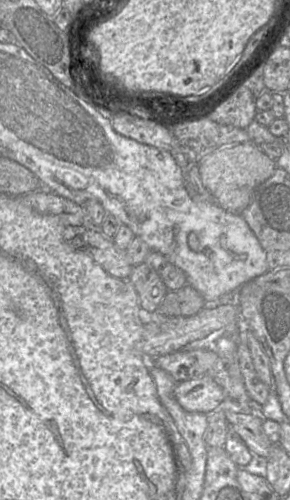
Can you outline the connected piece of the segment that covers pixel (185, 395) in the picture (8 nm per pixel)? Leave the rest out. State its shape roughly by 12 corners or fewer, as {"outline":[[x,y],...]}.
{"outline":[[209,377],[179,382],[174,396],[184,410],[219,410],[222,387]]}

